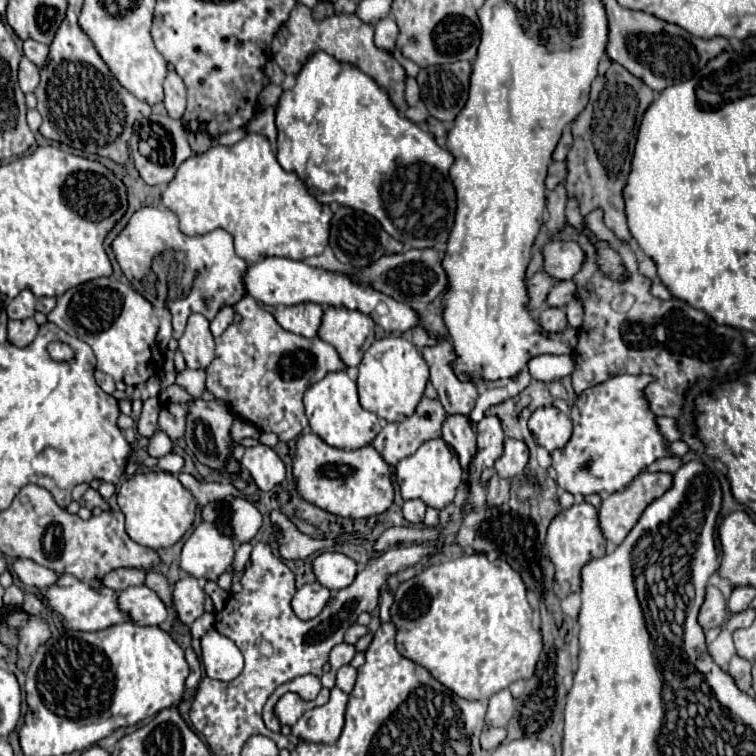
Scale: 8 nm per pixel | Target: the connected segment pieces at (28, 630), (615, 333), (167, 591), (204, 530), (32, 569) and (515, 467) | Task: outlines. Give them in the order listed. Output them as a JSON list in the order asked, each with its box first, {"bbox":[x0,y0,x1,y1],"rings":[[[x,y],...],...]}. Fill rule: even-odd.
[{"bbox":[5,610,51,670],"rings":[[[21,610],[5,616],[5,626],[19,628],[19,662],[17,664],[21,670],[27,670],[31,664],[31,658],[35,656],[35,650],[41,644],[45,644],[51,636],[49,626],[45,620],[37,616],[27,616]]]},{"bbox":[553,212,749,418],"rings":[[[591,212],[587,216],[587,226],[589,230],[599,238],[605,240],[613,246],[613,250],[617,250],[623,256],[623,262],[627,266],[629,278],[623,282],[605,278],[599,268],[597,268],[597,256],[595,256],[595,248],[593,242],[583,236],[577,228],[573,228],[571,224],[567,224],[565,228],[561,228],[557,234],[553,234],[555,240],[575,240],[579,242],[581,250],[585,252],[585,260],[581,270],[573,276],[573,282],[577,286],[577,298],[583,300],[583,310],[585,310],[585,320],[583,326],[579,328],[579,344],[575,350],[575,370],[571,374],[573,378],[573,388],[575,394],[581,394],[585,388],[595,386],[605,382],[607,378],[615,376],[615,374],[651,374],[657,380],[653,384],[647,386],[645,394],[647,400],[651,404],[651,410],[657,416],[673,416],[679,418],[683,414],[683,400],[685,400],[685,392],[699,380],[703,378],[723,378],[725,374],[731,372],[739,372],[745,366],[745,358],[749,356],[745,342],[743,342],[743,334],[735,328],[729,326],[719,326],[717,322],[713,322],[705,312],[695,310],[693,306],[689,306],[685,300],[679,298],[671,298],[671,300],[657,300],[651,296],[651,280],[641,276],[637,270],[637,258],[635,258],[635,250],[631,244],[619,240],[615,236],[613,230],[609,230],[603,224],[601,212]]]},{"bbox":[145,572,173,610],"rings":[[[147,572],[145,584],[147,584],[151,590],[157,592],[157,596],[165,602],[167,610],[173,608],[173,604],[171,604],[171,588],[169,588],[169,582],[167,582],[165,576],[161,576],[161,574],[157,574],[157,572]]]},{"bbox":[179,522,233,580],"rings":[[[201,522],[185,540],[179,566],[195,578],[217,580],[221,572],[231,568],[233,556],[233,540],[221,536],[221,532],[217,532],[211,522]]]},{"bbox":[13,558,57,590],"rings":[[[17,558],[13,562],[13,574],[19,578],[19,582],[23,586],[37,588],[37,590],[49,588],[49,586],[53,586],[57,582],[57,574],[55,572],[35,564],[33,560],[25,560],[25,558]]]},{"bbox":[495,438,529,480],"rings":[[[507,438],[505,440],[505,452],[495,462],[495,470],[497,470],[499,478],[511,480],[513,476],[517,476],[517,474],[523,472],[523,468],[527,466],[527,460],[529,460],[529,450],[527,450],[525,442]]]}]

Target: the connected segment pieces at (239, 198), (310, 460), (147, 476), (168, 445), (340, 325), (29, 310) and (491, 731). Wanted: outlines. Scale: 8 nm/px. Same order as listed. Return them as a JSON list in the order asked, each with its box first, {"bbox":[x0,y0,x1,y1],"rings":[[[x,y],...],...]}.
[{"bbox":[161,134,333,264],"rings":[[[247,134],[233,146],[213,144],[203,154],[193,154],[179,166],[175,178],[163,190],[161,202],[179,216],[179,228],[187,236],[201,236],[215,228],[227,230],[233,236],[237,256],[247,264],[255,264],[267,256],[283,256],[291,260],[319,256],[327,246],[329,220],[333,216],[327,204],[321,204],[307,194],[307,188],[297,174],[281,168],[271,142],[263,134]]]},{"bbox":[293,434,393,518],"rings":[[[301,434],[297,438],[297,452],[293,458],[293,478],[299,496],[331,514],[345,518],[369,518],[385,512],[393,504],[391,472],[385,460],[377,456],[373,446],[357,450],[339,450],[325,444],[315,434]]]},{"bbox":[117,470,197,550],"rings":[[[163,470],[139,472],[125,480],[117,492],[117,504],[125,514],[125,532],[141,546],[159,550],[169,548],[183,538],[191,528],[197,504],[189,490],[177,480],[177,476]]]},{"bbox":[149,432,173,458],"rings":[[[155,432],[155,436],[151,438],[151,442],[149,442],[149,454],[151,456],[155,456],[155,458],[161,458],[161,456],[165,456],[165,454],[169,454],[169,452],[173,452],[173,442],[165,436],[165,432]]]},{"bbox":[319,306,375,366],"rings":[[[329,306],[323,314],[319,338],[331,344],[347,366],[359,366],[363,358],[361,346],[373,328],[375,322],[359,310]]]},{"bbox":[7,290,35,320],"rings":[[[23,290],[21,294],[17,294],[11,304],[7,306],[7,314],[11,320],[25,320],[25,318],[33,318],[35,314],[35,296],[29,290]]]},{"bbox":[481,726,505,750],"rings":[[[487,726],[481,734],[481,748],[483,750],[491,750],[491,748],[497,748],[503,740],[505,740],[505,728],[491,728]]]}]

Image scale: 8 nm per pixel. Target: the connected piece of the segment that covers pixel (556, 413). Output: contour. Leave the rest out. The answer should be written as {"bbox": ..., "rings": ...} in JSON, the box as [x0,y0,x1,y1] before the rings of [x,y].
{"bbox":[529,406,571,452],"rings":[[[545,406],[533,412],[533,416],[529,418],[529,430],[539,446],[553,452],[569,442],[571,420],[561,410],[553,406]]]}

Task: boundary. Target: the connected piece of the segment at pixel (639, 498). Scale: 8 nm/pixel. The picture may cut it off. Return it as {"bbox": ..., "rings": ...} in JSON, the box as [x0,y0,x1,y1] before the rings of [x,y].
{"bbox":[599,472,673,544],"rings":[[[641,472],[633,484],[621,492],[615,492],[611,496],[607,496],[601,506],[599,506],[599,528],[603,532],[603,536],[615,544],[621,544],[621,540],[629,534],[629,530],[633,528],[633,524],[637,524],[641,512],[657,498],[661,498],[673,484],[673,474],[665,474],[665,472]]]}

